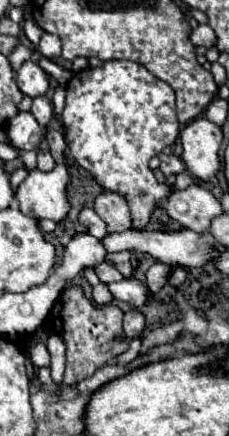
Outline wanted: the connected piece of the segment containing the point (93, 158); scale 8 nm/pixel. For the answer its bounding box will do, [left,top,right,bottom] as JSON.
[61,60,179,228]

